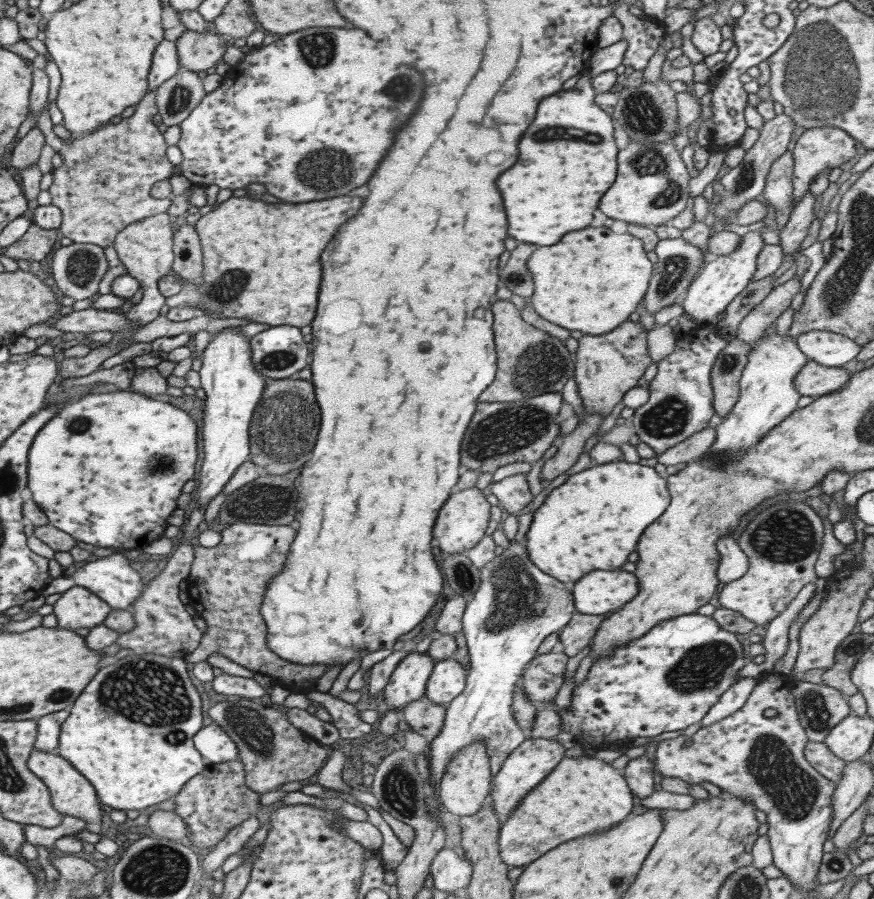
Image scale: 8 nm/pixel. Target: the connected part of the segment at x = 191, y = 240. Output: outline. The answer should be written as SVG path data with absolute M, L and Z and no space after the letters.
M180 220L172 234L172 270L194 287L202 285L202 252L194 226Z

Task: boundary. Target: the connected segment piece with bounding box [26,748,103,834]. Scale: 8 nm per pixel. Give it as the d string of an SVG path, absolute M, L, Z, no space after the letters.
M33 749L26 760L27 770L48 788L52 807L59 813L82 820L85 824L84 830L99 833L101 830L101 804L99 803L94 788L89 781L72 768L72 766L61 756L55 756L50 752L41 752Z

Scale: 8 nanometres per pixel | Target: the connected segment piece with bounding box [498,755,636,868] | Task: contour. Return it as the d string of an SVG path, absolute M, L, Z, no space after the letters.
M591 756L563 757L550 774L547 774L537 786L534 786L518 803L517 806L501 820L503 825L499 831L498 849L501 860L511 867L524 867L532 860L545 854L547 850L585 836L593 832L603 832L611 826L619 824L631 815L631 809L636 805L635 798L629 790L621 772L612 768L610 763L593 759Z

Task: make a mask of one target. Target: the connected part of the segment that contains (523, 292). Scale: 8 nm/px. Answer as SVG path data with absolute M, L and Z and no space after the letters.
M519 244L509 254L503 270L499 272L499 280L503 287L517 296L528 298L533 292L531 274L527 272L527 266L525 266L525 262L533 250L535 250L533 244Z

